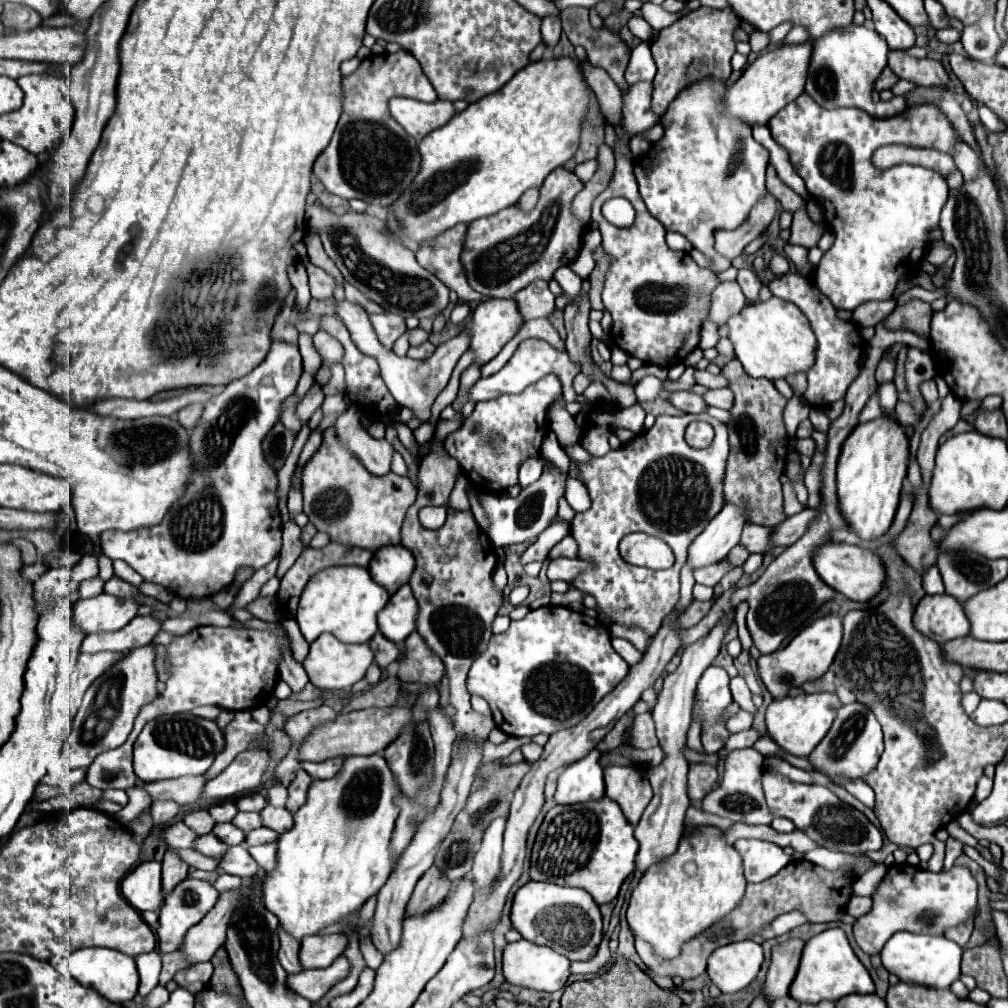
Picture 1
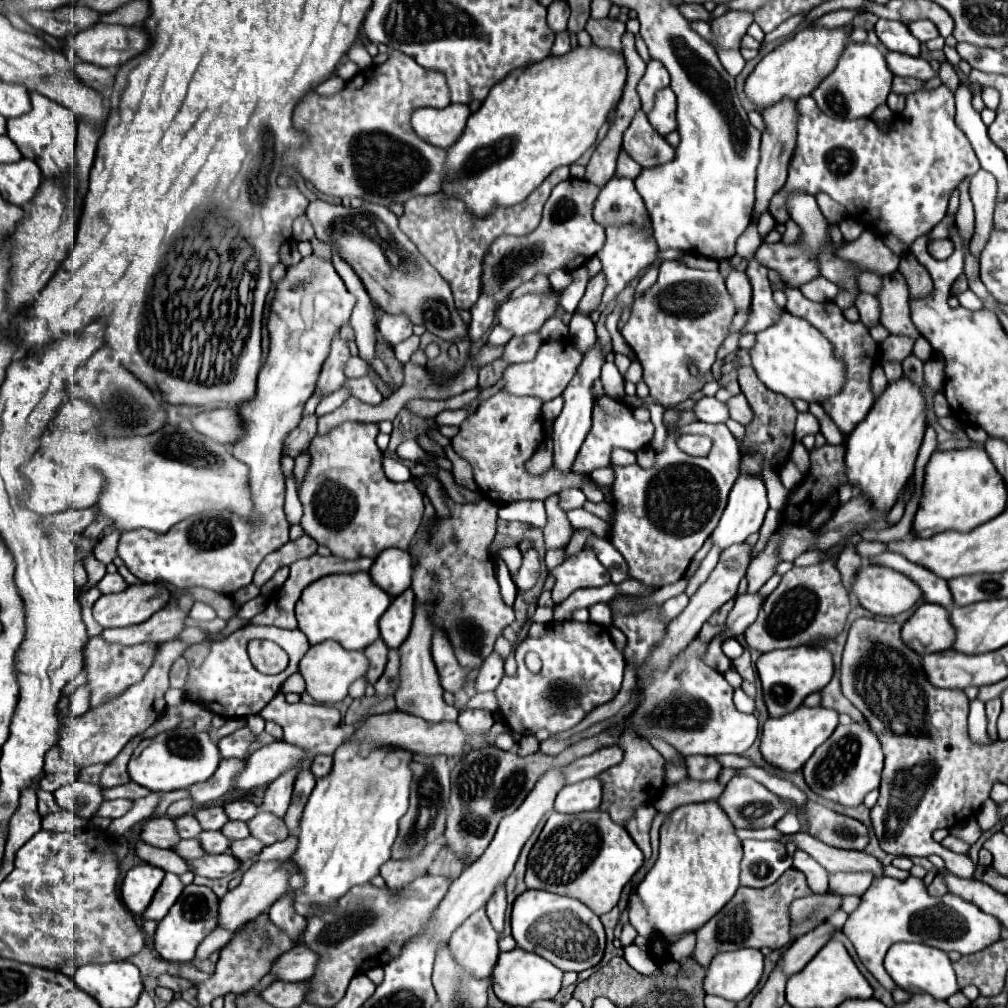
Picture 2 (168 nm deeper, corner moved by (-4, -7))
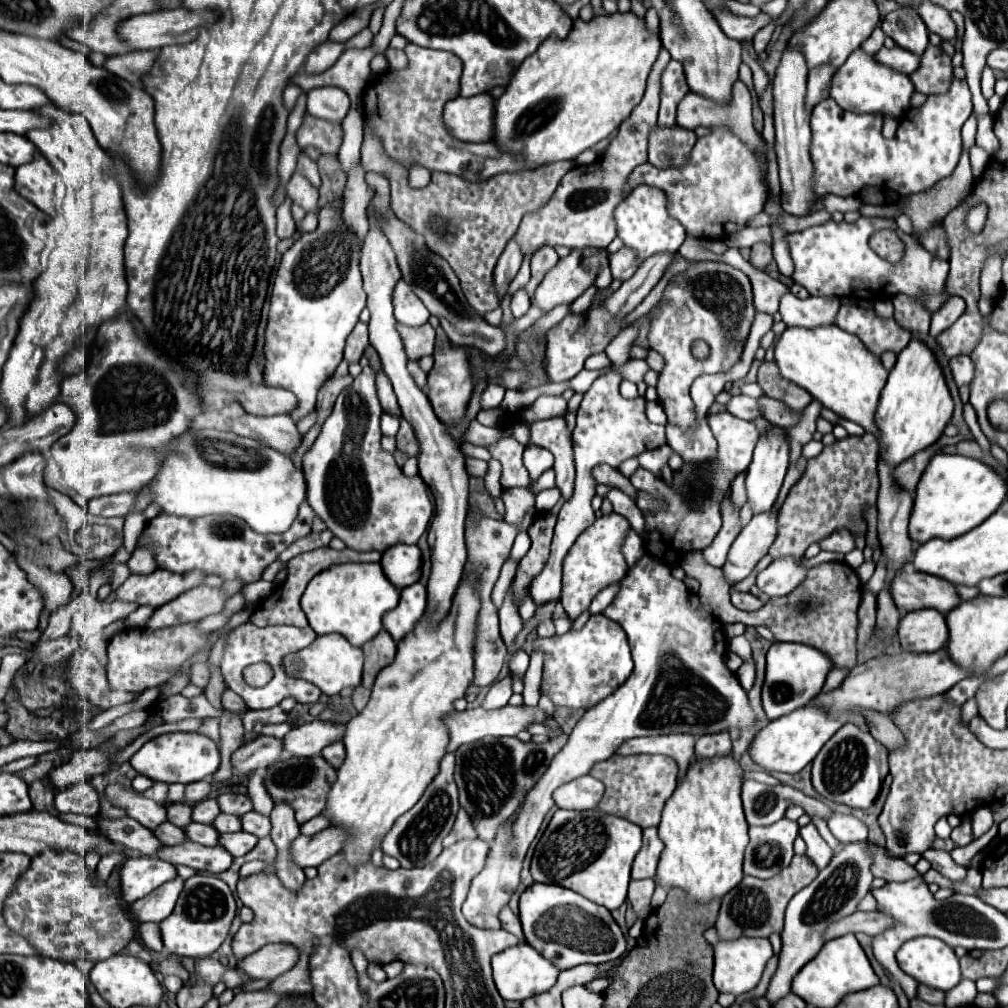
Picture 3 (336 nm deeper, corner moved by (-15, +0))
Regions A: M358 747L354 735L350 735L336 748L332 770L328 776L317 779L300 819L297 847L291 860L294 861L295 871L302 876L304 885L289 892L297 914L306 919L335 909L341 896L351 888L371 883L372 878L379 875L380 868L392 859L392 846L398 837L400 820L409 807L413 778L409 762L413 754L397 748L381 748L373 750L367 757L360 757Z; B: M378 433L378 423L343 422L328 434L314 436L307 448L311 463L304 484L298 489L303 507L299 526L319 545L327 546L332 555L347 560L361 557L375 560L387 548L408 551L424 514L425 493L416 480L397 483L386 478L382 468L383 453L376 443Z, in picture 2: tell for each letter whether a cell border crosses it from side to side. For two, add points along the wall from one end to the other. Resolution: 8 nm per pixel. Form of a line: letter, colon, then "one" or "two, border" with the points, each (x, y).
A: one
B: one

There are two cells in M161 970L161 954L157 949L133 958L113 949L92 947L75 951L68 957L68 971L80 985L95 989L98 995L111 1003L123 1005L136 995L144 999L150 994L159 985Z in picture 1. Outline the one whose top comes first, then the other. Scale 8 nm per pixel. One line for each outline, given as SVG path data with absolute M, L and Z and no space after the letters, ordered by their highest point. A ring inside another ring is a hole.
M100 947L80 949L68 957L68 971L80 985L95 989L98 995L111 1003L125 1005L138 992L139 973L135 958L120 951Z
M157 949L137 955L135 958L139 973L137 995L144 999L159 985L159 975L162 970L161 954Z

